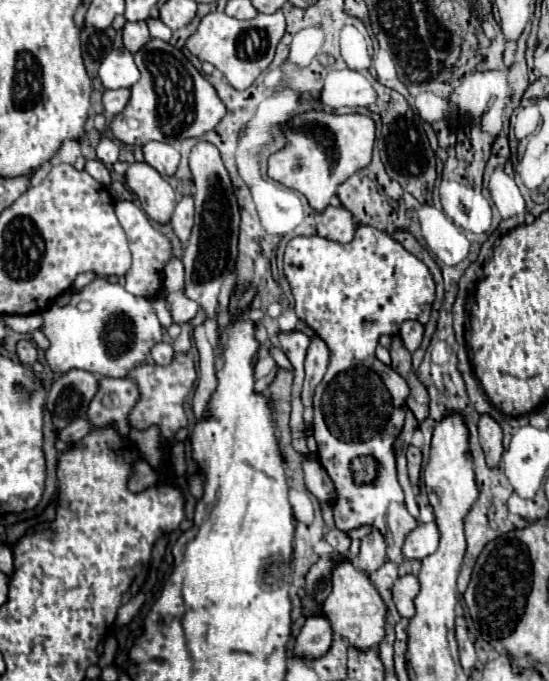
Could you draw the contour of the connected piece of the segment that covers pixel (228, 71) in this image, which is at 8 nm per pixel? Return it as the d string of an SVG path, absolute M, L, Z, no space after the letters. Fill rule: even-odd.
M276 11L274 15L258 13L254 19L248 21L228 17L226 13L208 13L200 21L198 31L186 41L186 47L200 61L208 61L216 69L220 69L232 87L248 89L256 81L256 77L272 63L276 45L280 43L284 33L286 19L282 11Z

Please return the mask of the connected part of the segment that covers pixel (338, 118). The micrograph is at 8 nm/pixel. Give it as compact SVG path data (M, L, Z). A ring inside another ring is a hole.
M322 111L296 115L284 129L288 145L268 159L268 177L304 193L308 203L316 211L322 211L330 197L336 195L336 187L370 163L374 131L374 121L366 115L334 115Z

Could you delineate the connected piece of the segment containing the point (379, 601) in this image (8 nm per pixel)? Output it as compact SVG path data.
M342 563L332 573L332 593L322 605L334 633L344 637L356 649L374 649L386 637L386 603L368 575L352 563Z

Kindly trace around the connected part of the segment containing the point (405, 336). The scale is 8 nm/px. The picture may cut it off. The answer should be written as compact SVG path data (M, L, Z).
M404 321L400 327L400 339L404 341L404 347L414 353L420 343L422 343L422 333L424 333L424 325L418 321Z

